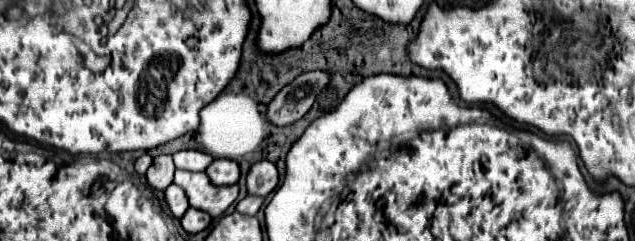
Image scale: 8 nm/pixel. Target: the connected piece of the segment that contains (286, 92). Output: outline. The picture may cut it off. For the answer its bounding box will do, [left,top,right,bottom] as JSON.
[267,70,331,126]

